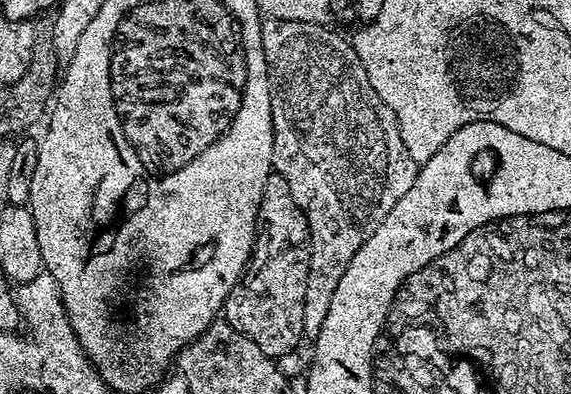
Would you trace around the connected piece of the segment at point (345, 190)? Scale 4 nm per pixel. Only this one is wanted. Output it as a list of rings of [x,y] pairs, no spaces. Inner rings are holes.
[[[266,17],[262,21],[262,48],[266,58],[266,69],[270,72],[270,104],[272,105],[272,129],[274,140],[272,141],[272,167],[284,181],[288,181],[288,187],[292,189],[292,197],[296,197],[296,205],[306,214],[308,229],[310,230],[310,269],[308,271],[308,289],[304,297],[304,335],[312,341],[320,333],[324,325],[324,317],[328,317],[328,305],[332,305],[332,293],[336,293],[336,285],[340,285],[340,277],[344,277],[344,269],[348,269],[348,261],[356,257],[356,249],[376,233],[380,221],[392,213],[396,201],[412,189],[412,181],[418,178],[420,164],[410,155],[407,140],[402,140],[400,120],[394,115],[394,110],[382,100],[372,81],[365,65],[357,55],[357,49],[353,42],[345,39],[338,31],[329,31],[325,22],[311,21],[309,19],[280,19]]]

